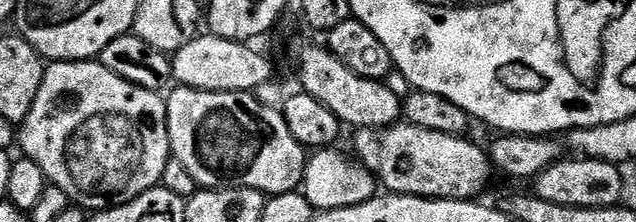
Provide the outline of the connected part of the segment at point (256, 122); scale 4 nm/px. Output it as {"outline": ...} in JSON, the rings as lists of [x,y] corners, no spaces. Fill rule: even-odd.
{"outline":[[[175,86],[173,90],[174,92],[168,95],[166,99],[166,124],[168,125],[168,137],[170,138],[170,153],[173,158],[180,161],[180,165],[184,165],[184,169],[188,169],[188,173],[192,173],[192,177],[198,183],[199,188],[247,187],[248,189],[261,191],[267,197],[299,190],[302,175],[306,172],[308,151],[299,143],[298,138],[290,132],[290,125],[286,122],[285,114],[281,110],[273,111],[272,108],[265,107],[257,99],[259,96],[249,91],[201,91],[200,89],[179,86]]]}

